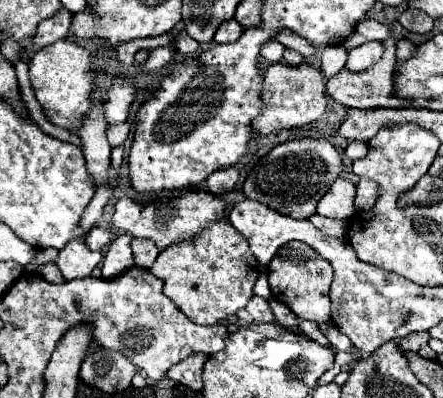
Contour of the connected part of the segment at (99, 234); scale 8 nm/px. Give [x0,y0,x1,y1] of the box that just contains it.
[85,227,113,251]

